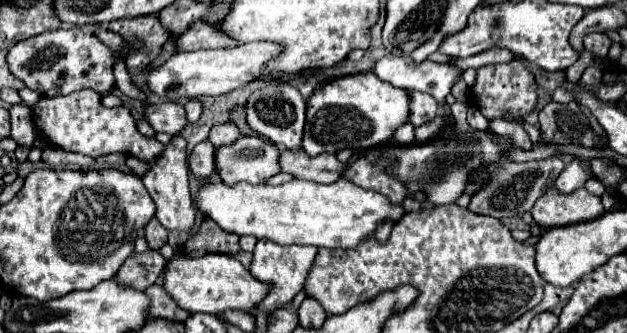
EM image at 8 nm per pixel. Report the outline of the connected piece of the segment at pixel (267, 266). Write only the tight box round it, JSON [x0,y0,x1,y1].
[250,239,318,311]

